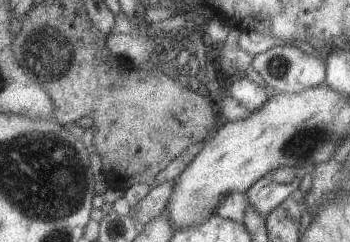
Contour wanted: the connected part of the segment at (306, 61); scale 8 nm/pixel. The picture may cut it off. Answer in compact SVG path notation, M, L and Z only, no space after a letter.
M287 43L256 54L251 68L278 93L298 94L325 82L325 63Z

